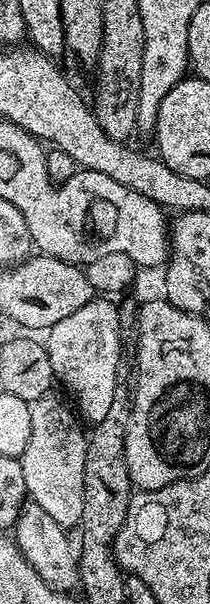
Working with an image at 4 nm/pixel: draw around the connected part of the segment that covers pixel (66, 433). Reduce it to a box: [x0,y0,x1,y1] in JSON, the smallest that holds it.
[19,398,87,529]

